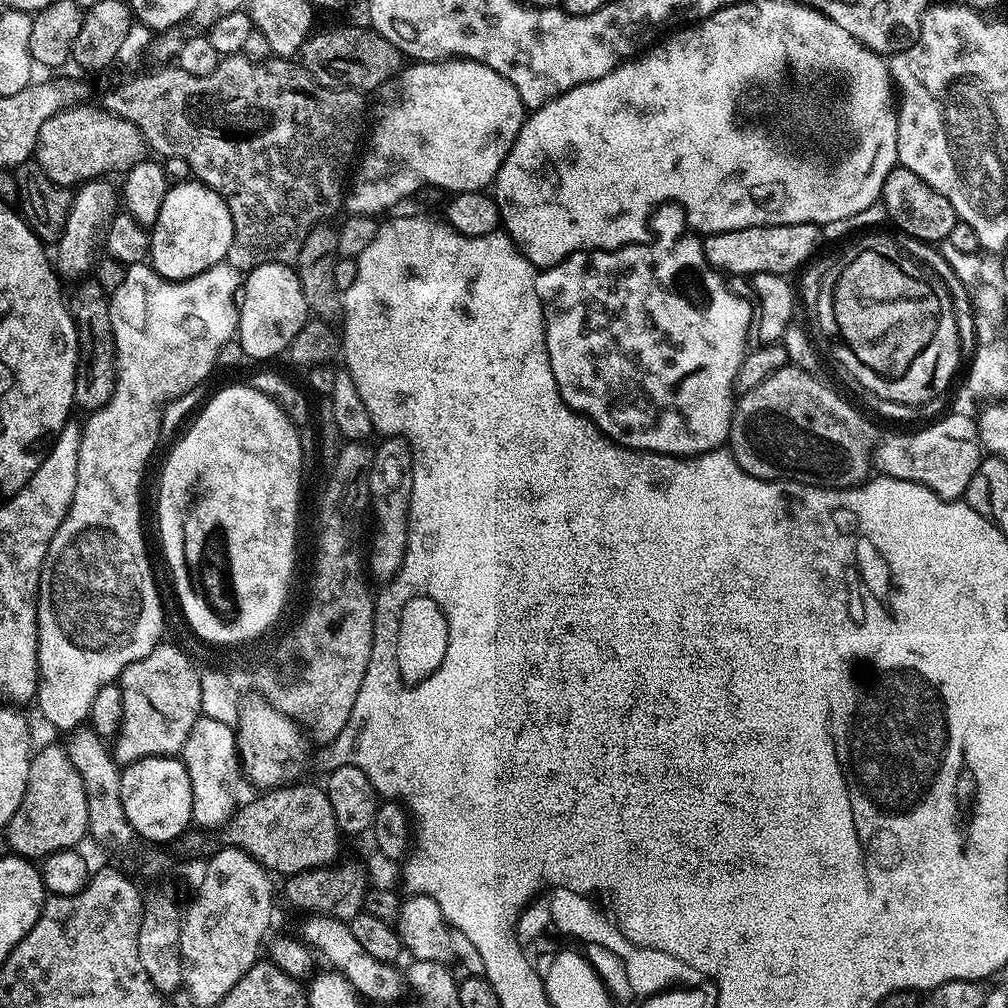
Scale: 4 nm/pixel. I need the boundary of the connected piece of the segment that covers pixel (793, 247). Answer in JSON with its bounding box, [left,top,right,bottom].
[702,224,822,278]

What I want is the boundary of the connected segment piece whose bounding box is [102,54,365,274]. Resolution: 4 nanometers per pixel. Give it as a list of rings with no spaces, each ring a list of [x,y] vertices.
[[[243,54],[225,56],[221,59],[218,70],[214,74],[186,74],[178,66],[162,68],[158,72],[150,72],[146,76],[138,76],[126,84],[120,85],[113,92],[108,92],[102,101],[106,112],[113,112],[118,118],[126,118],[126,122],[136,125],[136,129],[144,136],[144,143],[152,148],[157,157],[177,156],[190,166],[192,176],[199,183],[212,188],[226,202],[232,219],[232,241],[226,262],[234,266],[241,274],[247,274],[253,268],[263,264],[290,264],[295,265],[298,254],[302,250],[302,242],[306,242],[306,234],[315,228],[325,218],[332,218],[336,211],[341,211],[346,185],[350,180],[350,169],[357,159],[356,147],[360,144],[360,131],[364,128],[364,100],[365,97],[350,88],[327,88],[318,83],[310,73],[299,63],[288,58],[269,58],[263,62],[248,60]]]

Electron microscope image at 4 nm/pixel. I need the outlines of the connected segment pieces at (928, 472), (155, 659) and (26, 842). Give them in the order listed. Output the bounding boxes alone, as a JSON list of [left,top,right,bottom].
[[874,416,982,500],[111,642,202,766],[6,742,89,858]]

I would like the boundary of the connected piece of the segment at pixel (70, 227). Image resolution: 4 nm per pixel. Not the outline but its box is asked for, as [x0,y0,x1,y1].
[54,178,118,282]

